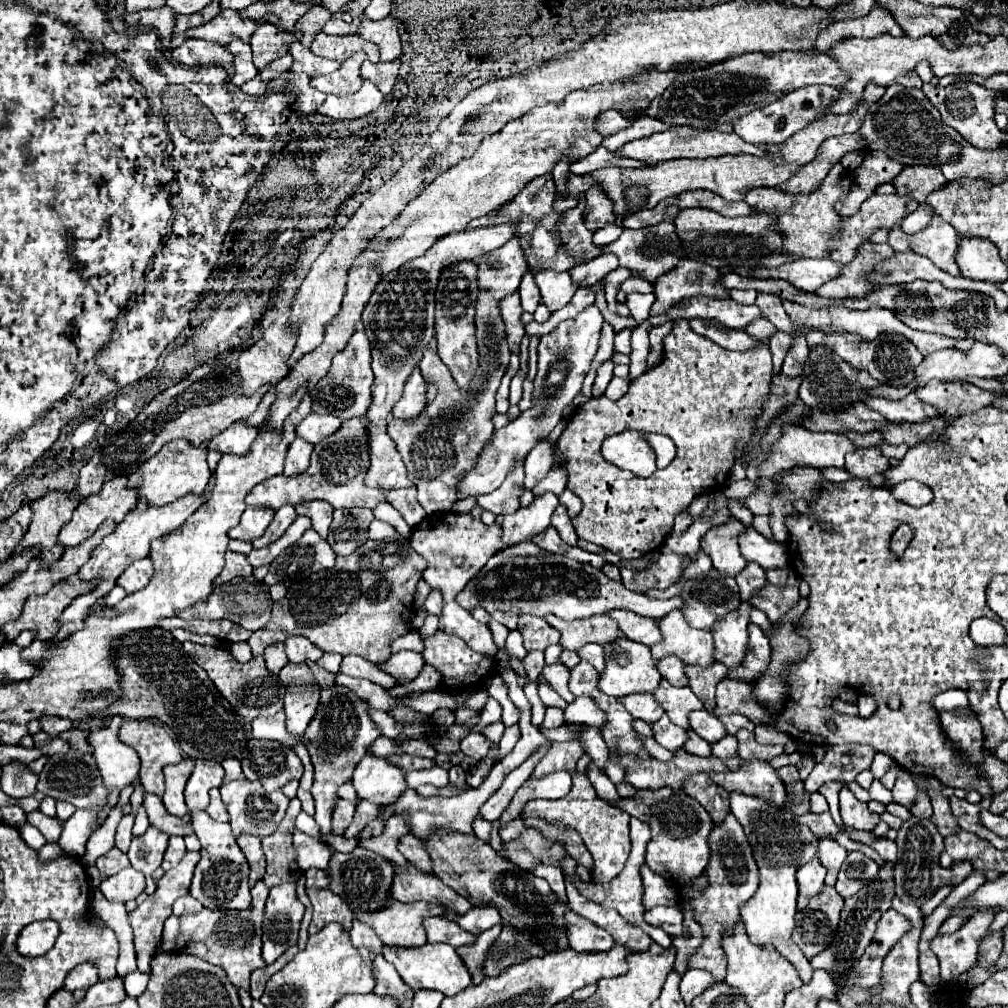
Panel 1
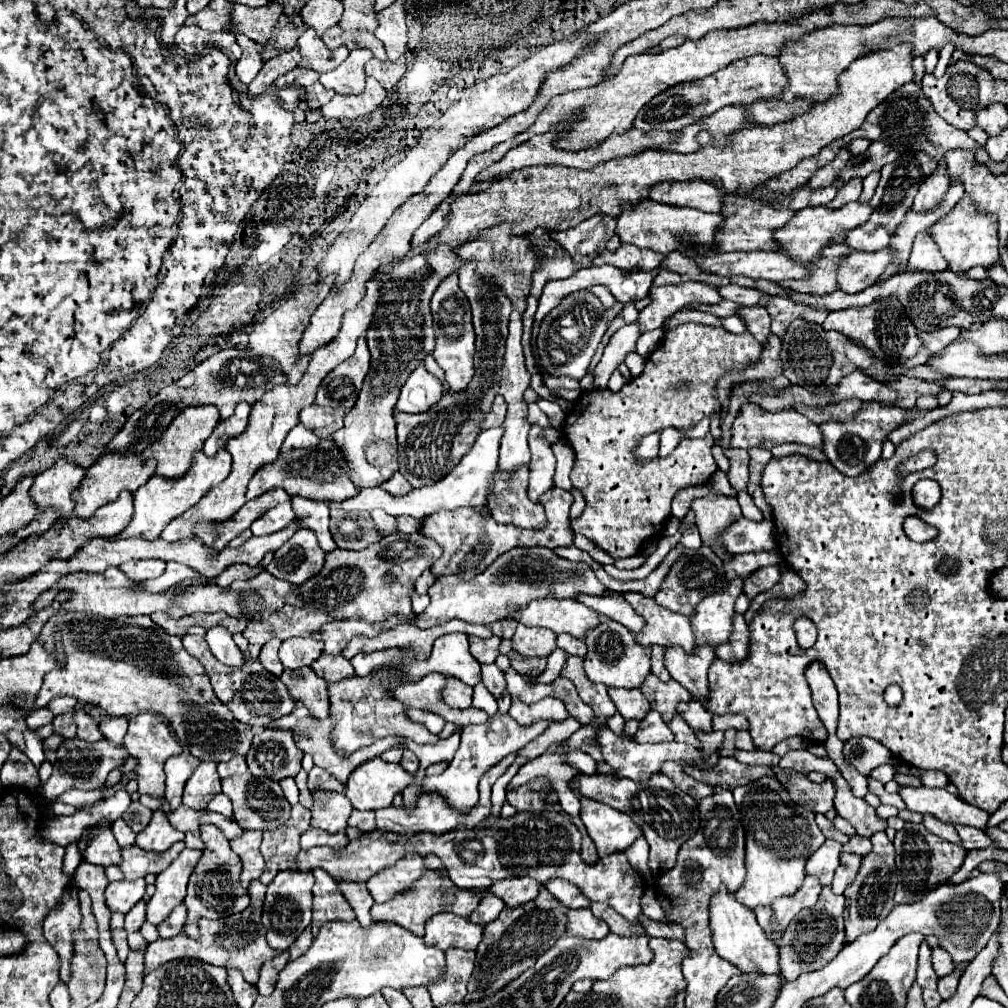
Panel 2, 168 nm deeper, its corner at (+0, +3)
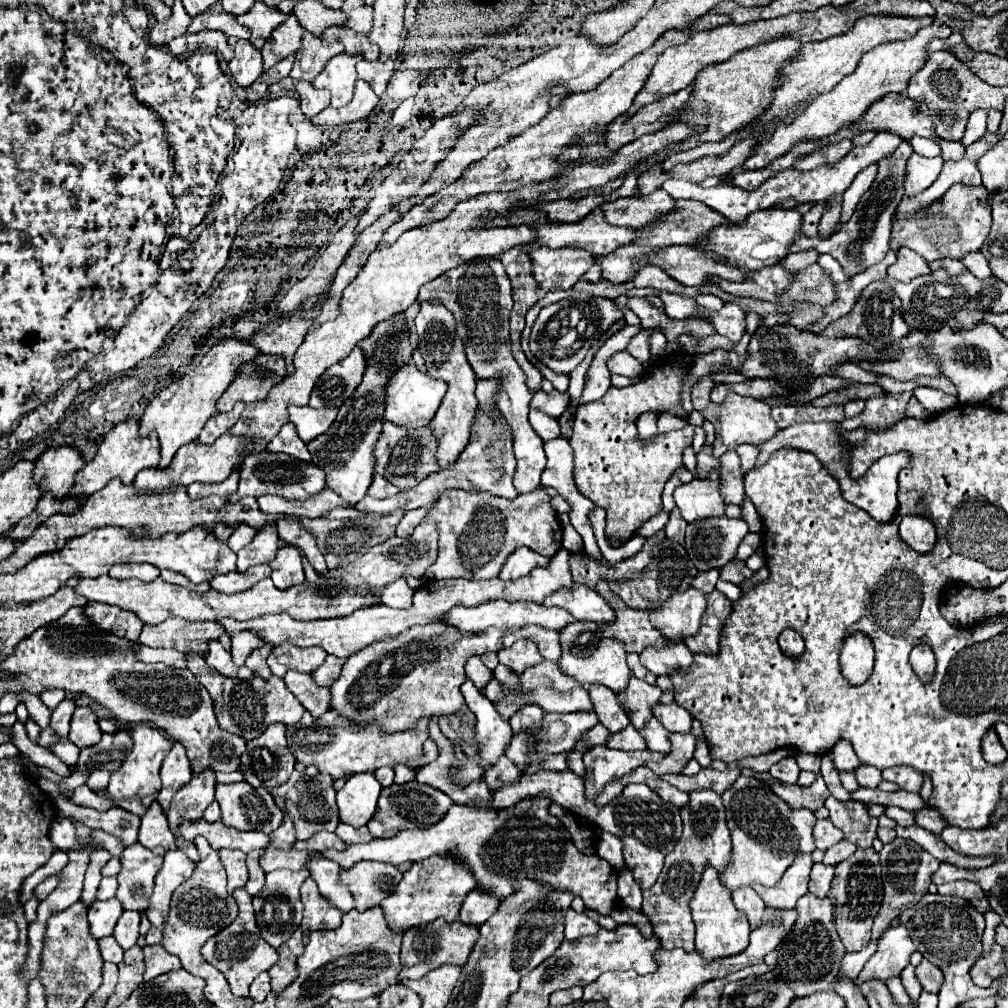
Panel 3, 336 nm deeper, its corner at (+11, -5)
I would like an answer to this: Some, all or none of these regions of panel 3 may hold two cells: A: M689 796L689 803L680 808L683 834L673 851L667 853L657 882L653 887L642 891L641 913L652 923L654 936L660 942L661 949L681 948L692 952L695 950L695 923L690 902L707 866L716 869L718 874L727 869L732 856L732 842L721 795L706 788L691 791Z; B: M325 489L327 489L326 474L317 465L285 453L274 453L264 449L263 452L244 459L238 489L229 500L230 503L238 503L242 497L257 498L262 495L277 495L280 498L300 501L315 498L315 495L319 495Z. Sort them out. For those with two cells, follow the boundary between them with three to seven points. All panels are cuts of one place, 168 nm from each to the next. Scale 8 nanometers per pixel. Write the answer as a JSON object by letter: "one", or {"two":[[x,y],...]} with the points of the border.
{"A":"one","B":"one"}

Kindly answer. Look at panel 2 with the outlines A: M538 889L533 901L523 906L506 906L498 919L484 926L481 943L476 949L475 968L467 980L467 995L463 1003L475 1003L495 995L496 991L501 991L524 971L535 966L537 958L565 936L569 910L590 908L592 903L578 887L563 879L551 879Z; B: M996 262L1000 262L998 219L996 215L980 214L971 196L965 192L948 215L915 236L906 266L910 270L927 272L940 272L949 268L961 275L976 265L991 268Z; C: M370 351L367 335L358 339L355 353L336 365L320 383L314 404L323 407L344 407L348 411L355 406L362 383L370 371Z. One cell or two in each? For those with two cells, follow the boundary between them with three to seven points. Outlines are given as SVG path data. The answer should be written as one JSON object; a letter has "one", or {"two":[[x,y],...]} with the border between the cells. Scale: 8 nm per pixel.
{"A":{"two":[[544,887],[560,902],[570,908]]},"B":{"two":[[926,231],[938,247],[948,267]]},"C":"one"}

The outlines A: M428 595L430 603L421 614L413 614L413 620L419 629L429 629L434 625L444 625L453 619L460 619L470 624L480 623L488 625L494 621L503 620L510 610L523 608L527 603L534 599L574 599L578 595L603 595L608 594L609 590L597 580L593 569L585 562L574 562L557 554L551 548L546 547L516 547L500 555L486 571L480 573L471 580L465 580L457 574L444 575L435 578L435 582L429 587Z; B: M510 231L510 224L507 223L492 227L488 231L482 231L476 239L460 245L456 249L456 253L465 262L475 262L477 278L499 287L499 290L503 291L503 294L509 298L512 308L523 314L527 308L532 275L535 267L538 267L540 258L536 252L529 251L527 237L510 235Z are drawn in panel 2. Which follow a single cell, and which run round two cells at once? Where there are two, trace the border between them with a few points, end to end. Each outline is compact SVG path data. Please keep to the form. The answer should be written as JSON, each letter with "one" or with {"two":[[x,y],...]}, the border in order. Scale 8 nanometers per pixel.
{"A":"one","B":"one"}

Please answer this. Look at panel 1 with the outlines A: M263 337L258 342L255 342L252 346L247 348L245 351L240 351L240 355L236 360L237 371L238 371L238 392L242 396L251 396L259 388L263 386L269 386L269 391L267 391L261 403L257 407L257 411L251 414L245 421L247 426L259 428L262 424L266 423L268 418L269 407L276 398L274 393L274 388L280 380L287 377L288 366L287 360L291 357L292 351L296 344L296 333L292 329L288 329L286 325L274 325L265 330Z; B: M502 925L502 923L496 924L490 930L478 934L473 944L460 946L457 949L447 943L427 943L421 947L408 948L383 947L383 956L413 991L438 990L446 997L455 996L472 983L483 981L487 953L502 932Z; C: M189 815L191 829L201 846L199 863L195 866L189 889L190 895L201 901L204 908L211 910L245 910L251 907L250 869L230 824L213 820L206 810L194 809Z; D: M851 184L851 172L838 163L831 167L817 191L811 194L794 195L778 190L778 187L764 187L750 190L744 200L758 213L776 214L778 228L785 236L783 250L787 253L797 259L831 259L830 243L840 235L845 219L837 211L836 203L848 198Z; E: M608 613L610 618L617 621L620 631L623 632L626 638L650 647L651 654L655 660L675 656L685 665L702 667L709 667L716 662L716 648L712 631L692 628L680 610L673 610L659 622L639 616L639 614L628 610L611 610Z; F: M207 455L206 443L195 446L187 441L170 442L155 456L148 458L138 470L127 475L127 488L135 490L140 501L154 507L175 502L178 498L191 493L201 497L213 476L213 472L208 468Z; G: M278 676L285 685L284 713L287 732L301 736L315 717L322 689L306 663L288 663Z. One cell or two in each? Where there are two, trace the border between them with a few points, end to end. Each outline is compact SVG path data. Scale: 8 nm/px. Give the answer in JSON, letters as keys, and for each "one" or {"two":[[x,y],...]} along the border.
{"A":"one","B":{"two":[[457,949],[456,951],[466,966],[472,982]]},"C":"one","D":"one","E":{"two":[[658,622],[657,625],[662,637],[650,647]]},"F":"one","G":"one"}

